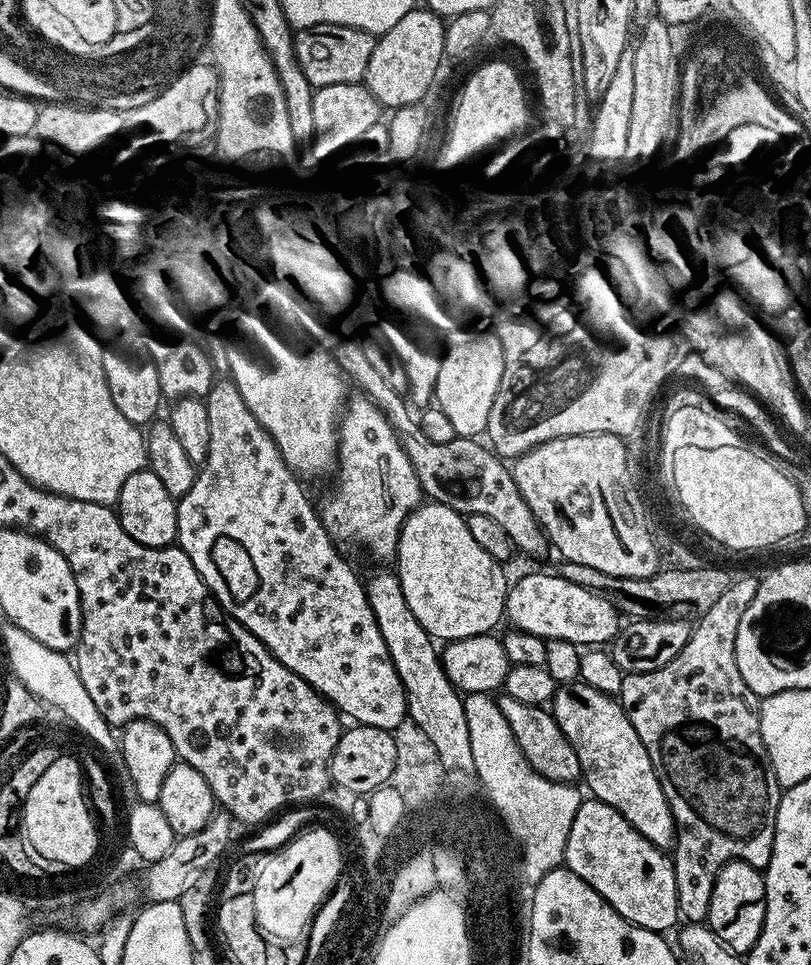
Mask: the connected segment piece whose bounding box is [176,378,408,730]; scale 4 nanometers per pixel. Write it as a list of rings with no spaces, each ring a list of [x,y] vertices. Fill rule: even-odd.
[[[231,378],[217,379],[207,394],[206,403],[210,414],[210,450],[206,454],[204,463],[199,465],[194,478],[194,486],[190,486],[186,495],[179,497],[176,505],[176,538],[179,547],[184,549],[190,562],[194,562],[198,574],[204,580],[208,591],[216,597],[216,602],[221,609],[231,619],[239,622],[243,628],[250,630],[254,638],[262,641],[270,650],[270,654],[274,654],[274,658],[282,662],[282,666],[294,670],[294,674],[302,677],[325,700],[335,705],[345,717],[348,715],[352,719],[349,721],[375,728],[396,729],[407,717],[408,703],[404,697],[404,687],[398,678],[398,670],[394,670],[394,662],[390,658],[386,642],[382,642],[382,630],[378,630],[374,610],[370,610],[370,602],[368,595],[364,592],[361,577],[356,577],[355,570],[344,561],[344,556],[340,553],[343,551],[330,539],[327,530],[324,529],[324,524],[320,521],[319,511],[308,501],[308,496],[300,485],[303,483],[296,473],[286,466],[278,446],[270,438],[268,431],[260,425],[258,418],[254,418],[254,414],[250,414],[250,406],[246,406],[235,382]]]

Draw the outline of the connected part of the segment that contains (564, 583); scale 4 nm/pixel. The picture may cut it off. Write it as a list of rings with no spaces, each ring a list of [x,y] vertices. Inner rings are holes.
[[[532,572],[520,581],[513,583],[508,590],[508,600],[504,603],[506,620],[515,631],[525,632],[531,636],[539,636],[541,640],[568,640],[577,646],[604,646],[615,640],[616,633],[621,631],[621,613],[609,602],[608,597],[592,592],[589,588],[578,586],[564,576],[548,572]]]

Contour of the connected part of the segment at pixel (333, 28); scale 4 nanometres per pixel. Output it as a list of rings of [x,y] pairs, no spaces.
[[[315,24],[295,33],[297,60],[313,89],[339,84],[359,84],[370,66],[370,54],[374,54],[377,37],[366,30],[358,30],[345,24]]]

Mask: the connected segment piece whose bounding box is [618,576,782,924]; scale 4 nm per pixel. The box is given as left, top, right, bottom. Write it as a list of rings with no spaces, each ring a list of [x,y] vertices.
[[[744,576],[733,579],[732,584],[719,596],[714,606],[706,610],[706,614],[695,621],[692,637],[682,646],[682,654],[666,666],[649,672],[629,672],[622,678],[622,690],[618,697],[621,706],[627,712],[634,730],[638,730],[638,738],[642,738],[642,746],[646,746],[646,754],[650,754],[650,762],[658,774],[658,782],[662,786],[662,794],[666,794],[666,802],[672,811],[672,817],[676,823],[676,843],[671,853],[672,869],[676,875],[676,897],[678,898],[678,916],[681,921],[689,924],[703,924],[708,919],[708,907],[710,906],[710,894],[714,890],[714,882],[717,874],[731,860],[741,860],[750,866],[761,870],[768,867],[770,854],[774,850],[774,834],[776,833],[776,811],[780,805],[782,789],[776,776],[772,773],[772,765],[768,762],[768,751],[764,745],[764,739],[760,733],[760,701],[761,697],[746,686],[742,673],[738,671],[736,661],[736,635],[738,634],[738,622],[742,622],[742,614],[746,614],[746,606],[754,602],[754,594],[758,590],[760,580],[757,577]]]

